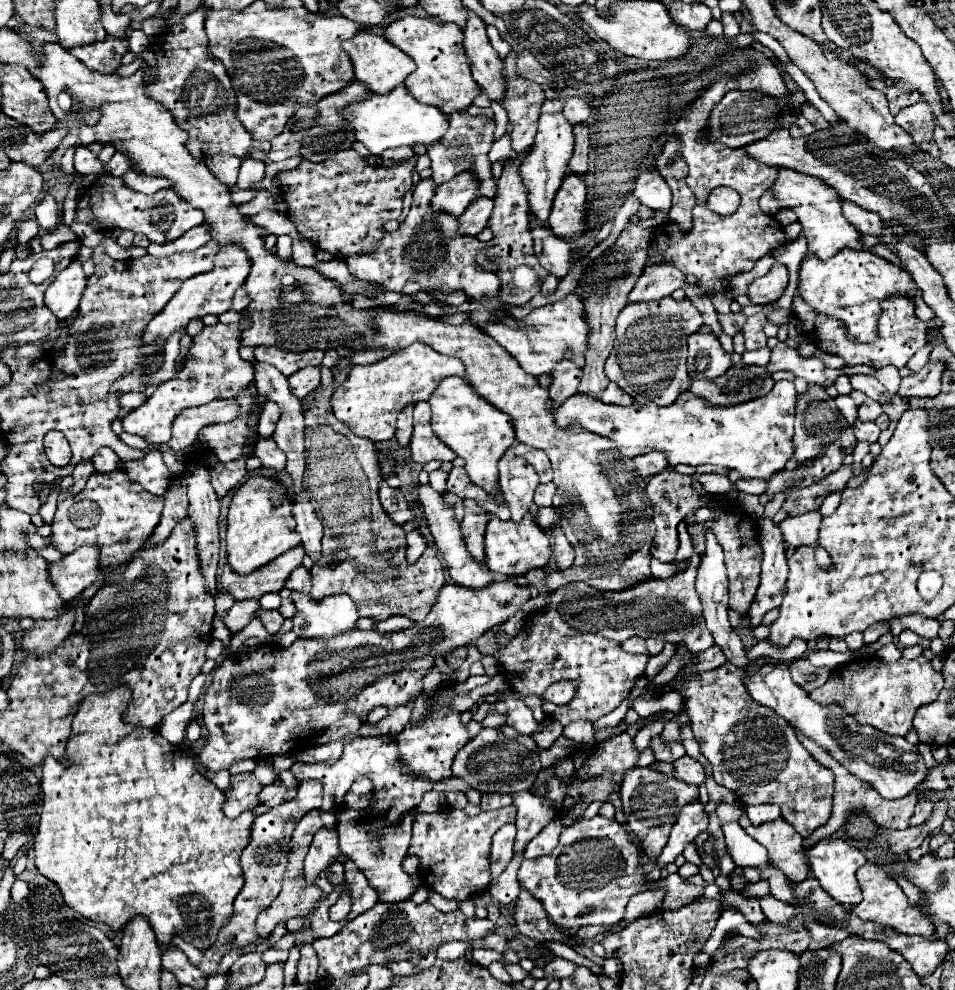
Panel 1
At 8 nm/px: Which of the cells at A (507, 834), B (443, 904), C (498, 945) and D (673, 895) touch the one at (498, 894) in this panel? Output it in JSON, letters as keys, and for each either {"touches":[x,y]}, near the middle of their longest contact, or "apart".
{"A":{"touches":[504,870]},"B":"apart","C":"apart","D":{"touches":[517,871]}}

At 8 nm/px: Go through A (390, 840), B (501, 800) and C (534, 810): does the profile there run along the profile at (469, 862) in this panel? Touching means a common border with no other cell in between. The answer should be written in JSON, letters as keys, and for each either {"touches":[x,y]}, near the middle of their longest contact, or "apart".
{"A":{"touches":[411,833]},"B":{"touches":[496,808]},"C":{"touches":[515,813]}}

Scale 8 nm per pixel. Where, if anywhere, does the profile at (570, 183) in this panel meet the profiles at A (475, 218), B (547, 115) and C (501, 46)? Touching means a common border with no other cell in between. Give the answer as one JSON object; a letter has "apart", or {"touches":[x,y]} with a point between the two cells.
{"A":"apart","B":{"touches":[553,198]},"C":"apart"}

